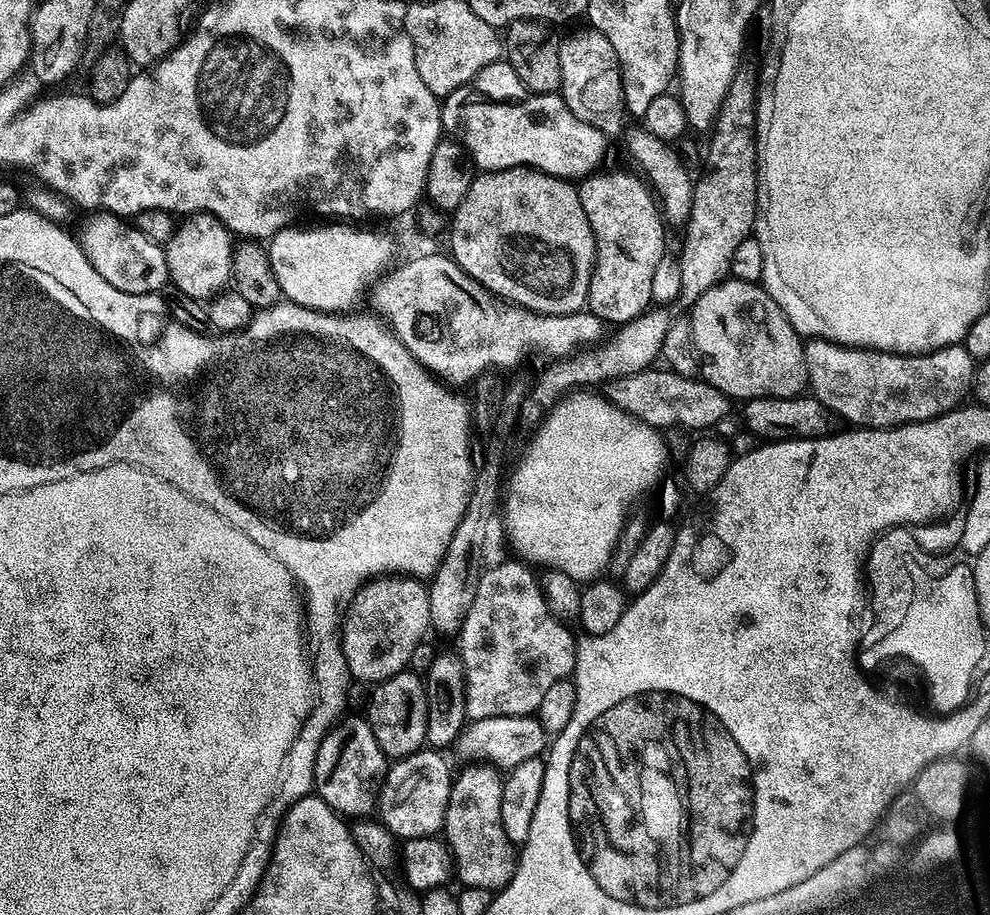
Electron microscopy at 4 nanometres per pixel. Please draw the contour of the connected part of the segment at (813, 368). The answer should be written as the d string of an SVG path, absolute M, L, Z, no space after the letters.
M812 338L804 345L804 357L806 358L811 395L821 400L828 408L828 411L835 414L839 419L841 416L842 419L849 420L849 425L861 428L901 428L903 424L917 424L923 420L938 418L942 414L961 407L967 401L964 399L970 396L974 388L974 362L968 351L965 350L963 343L951 344L949 348L939 348L937 352L923 352L920 356L901 356L898 352L879 352L873 348L848 348L844 344L832 344L828 340Z

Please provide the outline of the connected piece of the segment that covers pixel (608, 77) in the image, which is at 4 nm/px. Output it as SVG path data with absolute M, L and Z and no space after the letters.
M591 26L570 33L561 39L559 65L562 68L560 95L579 121L602 130L609 138L623 131L627 108L624 102L624 87L614 46L606 36Z

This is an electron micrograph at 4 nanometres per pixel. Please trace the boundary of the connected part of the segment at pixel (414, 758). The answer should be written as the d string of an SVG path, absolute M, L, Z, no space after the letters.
M421 750L403 757L397 763L397 773L389 771L381 783L378 820L401 841L434 836L443 829L454 772L440 756L436 750Z

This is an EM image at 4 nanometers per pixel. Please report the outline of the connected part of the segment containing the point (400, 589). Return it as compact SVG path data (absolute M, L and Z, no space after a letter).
M393 574L383 578L377 578L375 580L369 580L363 588L359 588L355 596L352 597L350 603L347 605L346 611L342 616L342 627L340 630L340 641L342 642L342 650L346 654L346 662L353 681L359 682L359 680L365 680L368 686L375 686L380 683L381 680L389 680L394 674L405 671L408 668L410 662L410 654L414 654L414 646L418 646L425 639L424 635L429 635L430 632L430 598L428 597L427 587L422 583L419 584L419 579L409 578L404 574Z

